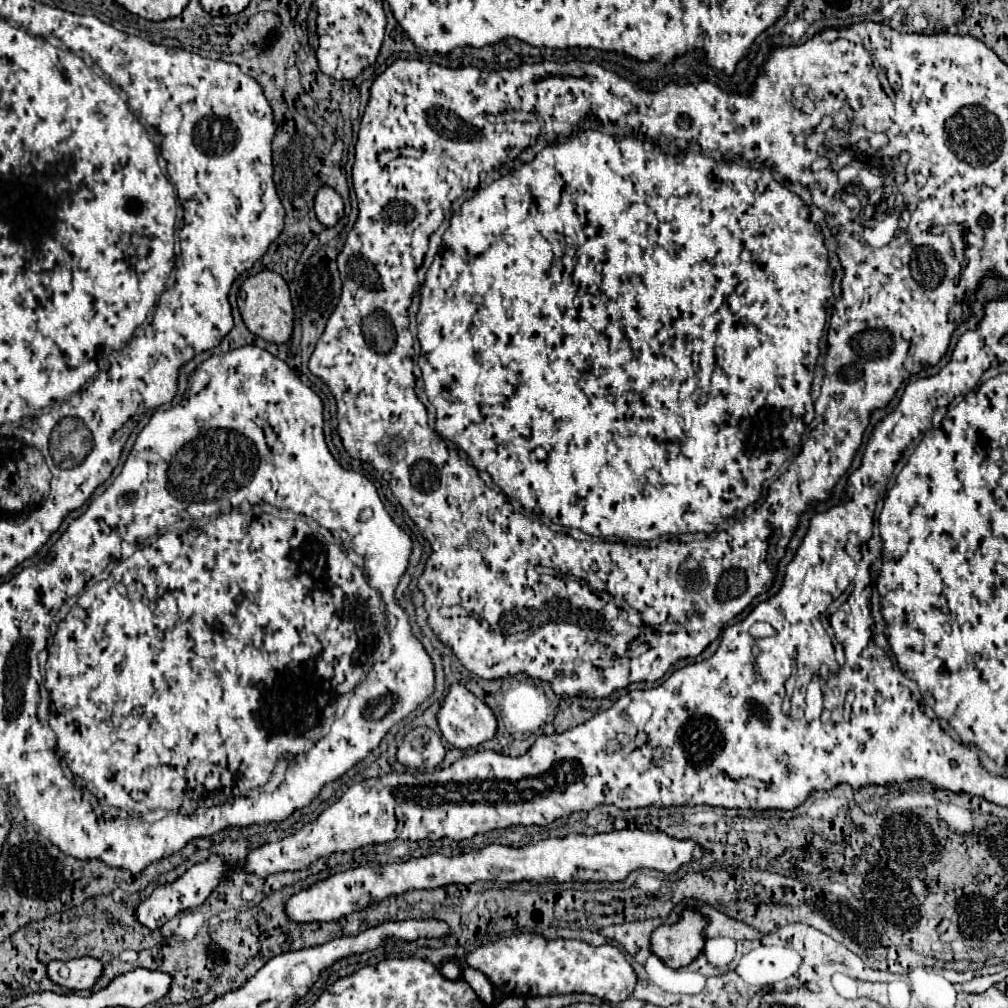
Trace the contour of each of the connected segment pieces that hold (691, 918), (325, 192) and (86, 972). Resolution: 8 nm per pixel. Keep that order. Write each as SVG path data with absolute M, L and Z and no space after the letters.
M686 908L682 920L674 926L660 926L652 934L652 954L656 954L666 966L682 968L688 966L704 948L702 930L706 920Z
M322 186L316 194L316 200L314 200L314 208L316 208L316 216L318 220L332 228L336 226L336 222L344 216L344 200L342 196L330 188L330 186Z
M82 956L74 960L52 960L48 964L48 976L56 984L70 990L88 990L102 976L102 962L92 956Z

